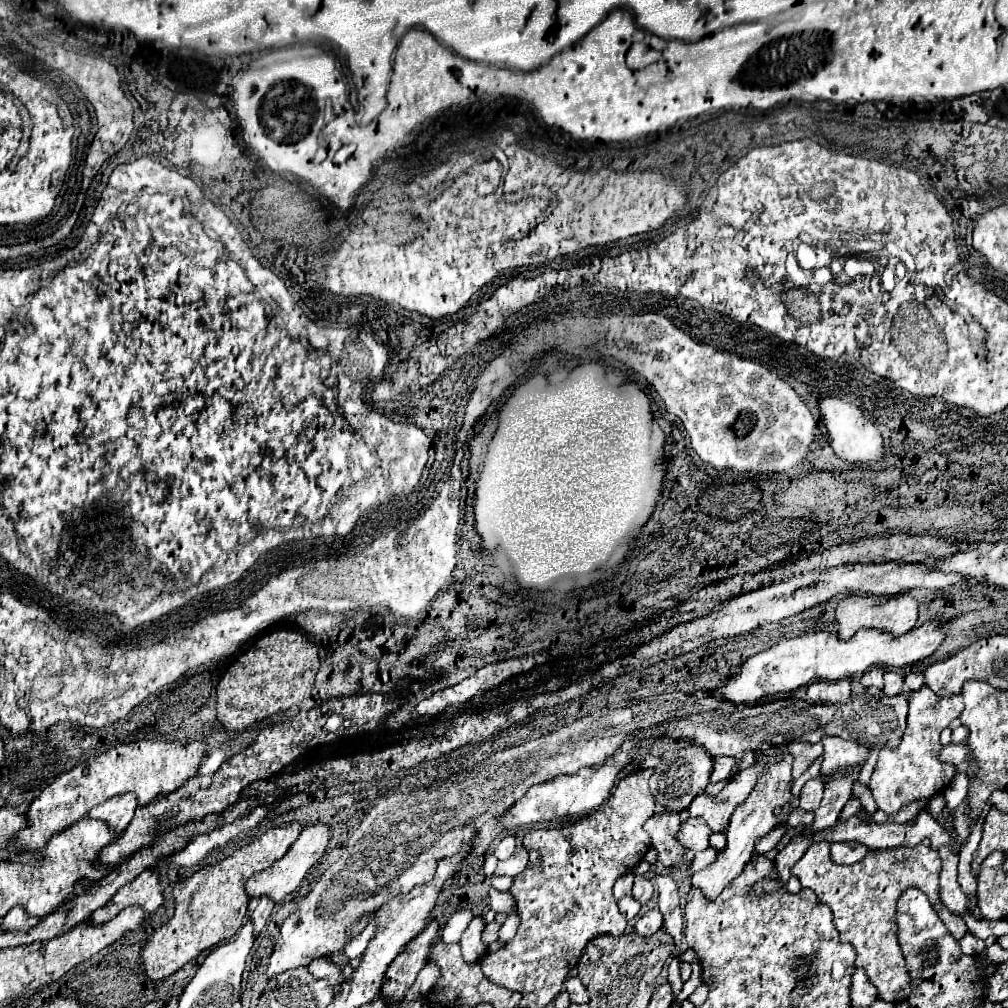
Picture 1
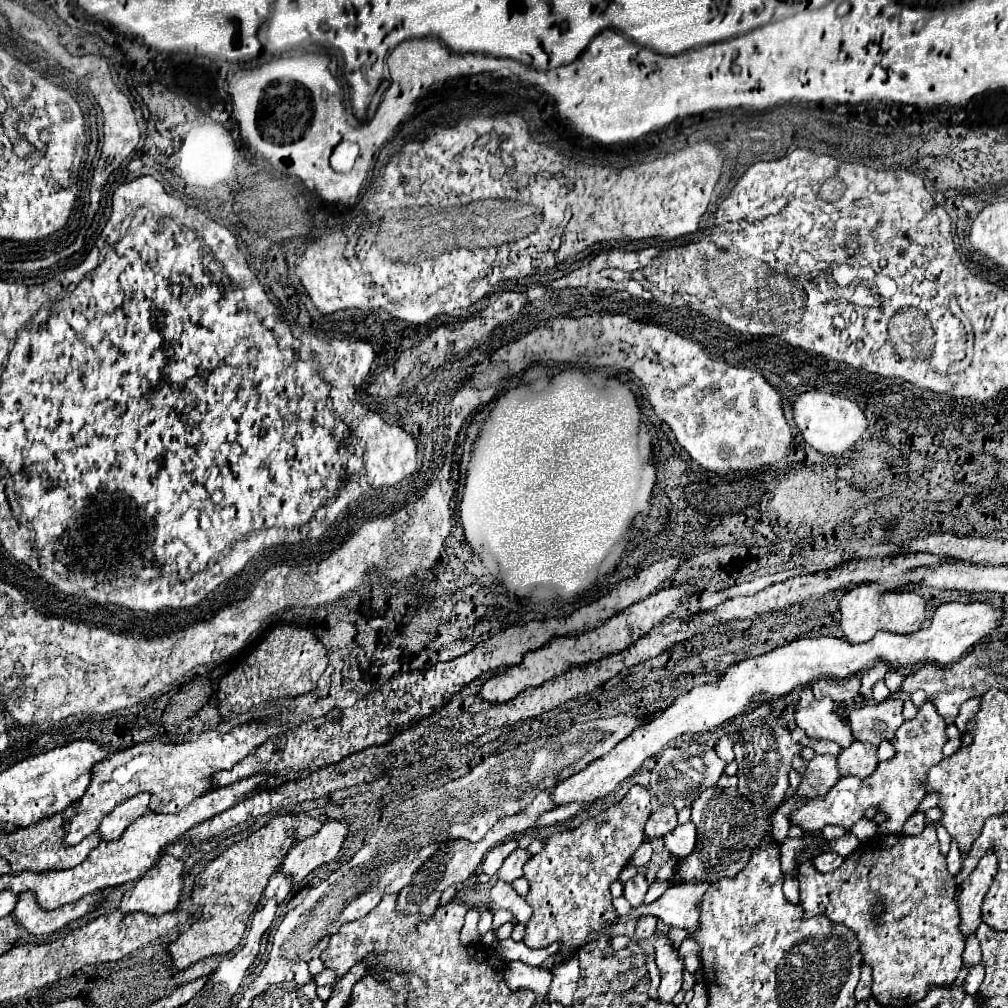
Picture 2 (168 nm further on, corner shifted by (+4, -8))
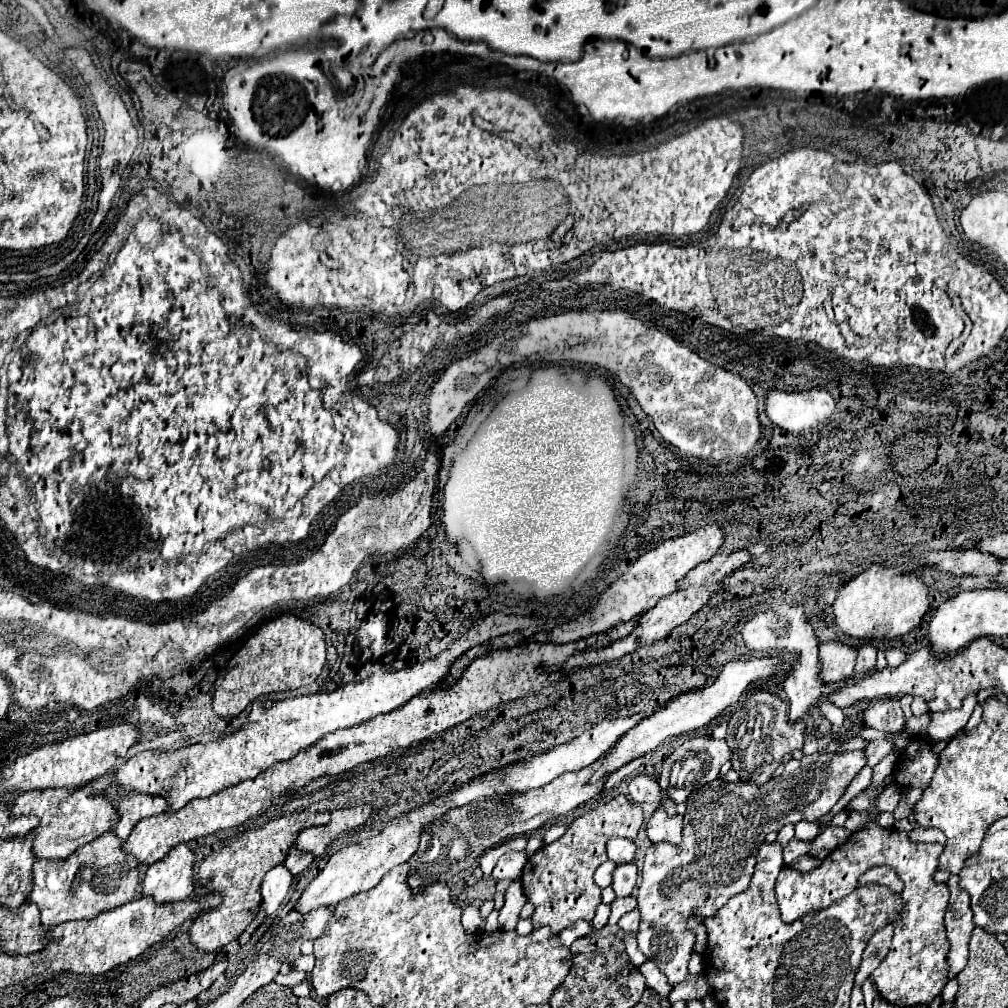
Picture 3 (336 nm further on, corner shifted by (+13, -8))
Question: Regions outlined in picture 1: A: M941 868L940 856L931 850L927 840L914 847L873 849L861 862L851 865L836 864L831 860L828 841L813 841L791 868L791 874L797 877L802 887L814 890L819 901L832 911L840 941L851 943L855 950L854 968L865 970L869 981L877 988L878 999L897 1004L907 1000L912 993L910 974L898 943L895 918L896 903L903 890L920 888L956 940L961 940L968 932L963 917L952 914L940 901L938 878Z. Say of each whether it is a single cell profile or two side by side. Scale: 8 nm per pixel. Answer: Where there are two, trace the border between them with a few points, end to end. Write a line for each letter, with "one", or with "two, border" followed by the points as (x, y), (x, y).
A: one

